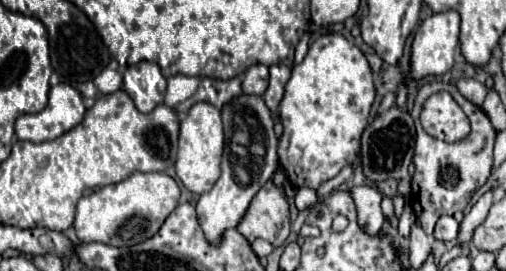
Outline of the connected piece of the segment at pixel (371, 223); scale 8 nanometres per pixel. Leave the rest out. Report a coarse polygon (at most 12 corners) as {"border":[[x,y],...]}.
{"border":[[373,186],[349,190],[359,228],[379,236],[385,216]]}

